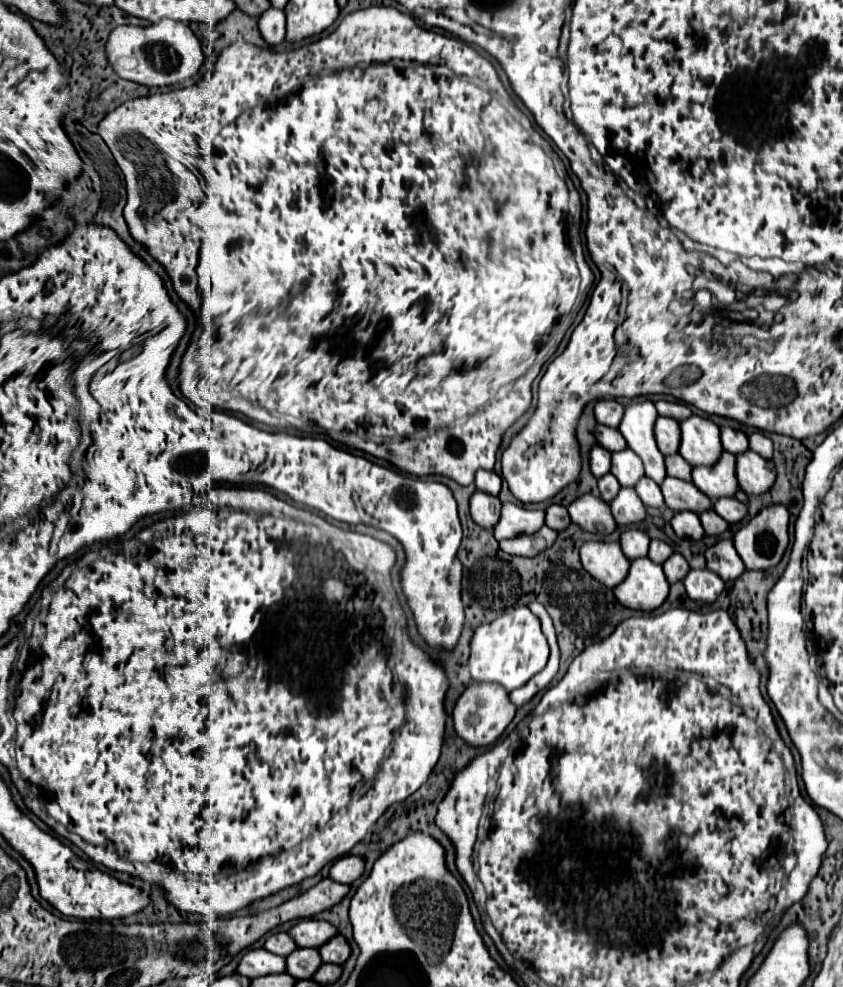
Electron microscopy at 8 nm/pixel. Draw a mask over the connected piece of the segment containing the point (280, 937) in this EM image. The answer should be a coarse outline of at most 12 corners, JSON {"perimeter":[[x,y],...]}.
{"perimeter":[[285,932],[271,934],[265,948],[277,956],[297,950],[295,940]]}

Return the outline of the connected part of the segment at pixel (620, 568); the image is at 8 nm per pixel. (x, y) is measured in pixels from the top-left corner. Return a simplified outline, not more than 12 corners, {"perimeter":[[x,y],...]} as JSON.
{"perimeter":[[585,542],[583,568],[607,588],[629,574],[617,542]]}

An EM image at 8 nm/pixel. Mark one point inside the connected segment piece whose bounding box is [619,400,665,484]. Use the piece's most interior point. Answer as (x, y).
(637, 427)

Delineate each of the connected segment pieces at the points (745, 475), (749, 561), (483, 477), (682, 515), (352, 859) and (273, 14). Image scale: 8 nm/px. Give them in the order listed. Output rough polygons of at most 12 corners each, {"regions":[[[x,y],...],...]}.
{"regions":[[[753,450],[737,456],[739,488],[765,494],[777,478],[771,460]],[[785,506],[763,508],[733,542],[747,570],[779,564],[789,544]],[[477,470],[477,490],[499,496],[501,478],[489,470]],[[677,512],[671,526],[679,538],[705,536],[699,516]],[[343,856],[331,866],[331,880],[353,884],[365,872],[361,856]],[[283,10],[259,16],[259,32],[269,46],[285,40]]]}

